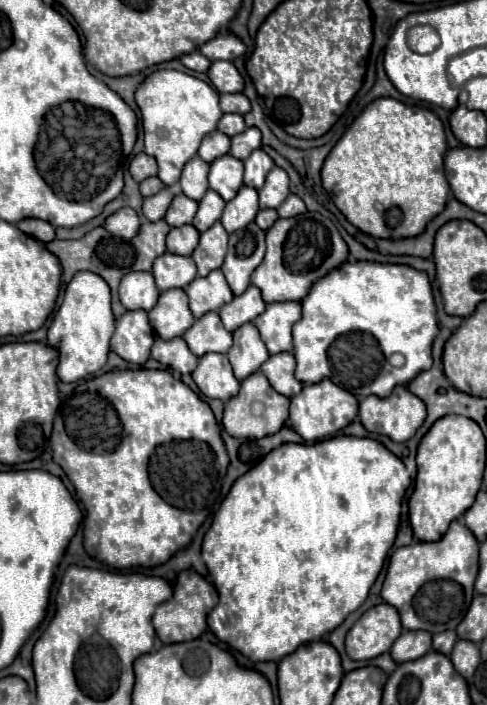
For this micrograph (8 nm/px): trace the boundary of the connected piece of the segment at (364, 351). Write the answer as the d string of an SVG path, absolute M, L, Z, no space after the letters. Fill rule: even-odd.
M357 261L357 263L343 263L341 267L333 269L329 275L325 275L323 279L319 279L311 291L307 293L307 297L301 301L303 305L303 317L293 325L293 355L295 355L296 369L295 377L299 379L301 383L319 383L323 379L329 379L333 381L335 385L339 385L341 389L353 393L355 397L369 397L369 395L375 395L375 397L389 397L389 393L393 391L395 385L407 385L409 381L415 379L417 373L429 369L433 365L433 359L431 359L431 343L439 331L437 327L437 315L435 315L435 301L433 301L433 293L431 293L431 285L429 285L429 279L427 279L427 273L423 271L417 271L413 267L407 267L407 265L383 265L383 263L371 263L371 261ZM393 353L401 353L405 357L405 365L403 367L391 367L389 365L389 357Z

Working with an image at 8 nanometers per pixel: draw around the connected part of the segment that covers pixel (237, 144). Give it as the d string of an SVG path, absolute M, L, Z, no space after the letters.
M249 127L231 139L231 155L241 161L245 161L259 147L261 147L261 131L257 127Z

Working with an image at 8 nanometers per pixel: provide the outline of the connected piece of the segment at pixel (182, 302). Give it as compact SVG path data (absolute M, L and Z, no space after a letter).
M169 289L161 293L157 305L149 311L153 331L165 341L181 337L193 325L193 321L195 317L189 313L189 303L183 289Z

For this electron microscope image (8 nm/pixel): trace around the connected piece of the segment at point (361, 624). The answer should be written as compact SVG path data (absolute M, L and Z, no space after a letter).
M379 603L363 613L351 627L345 639L345 649L353 661L369 661L387 653L399 635L401 621L397 609L387 603Z

